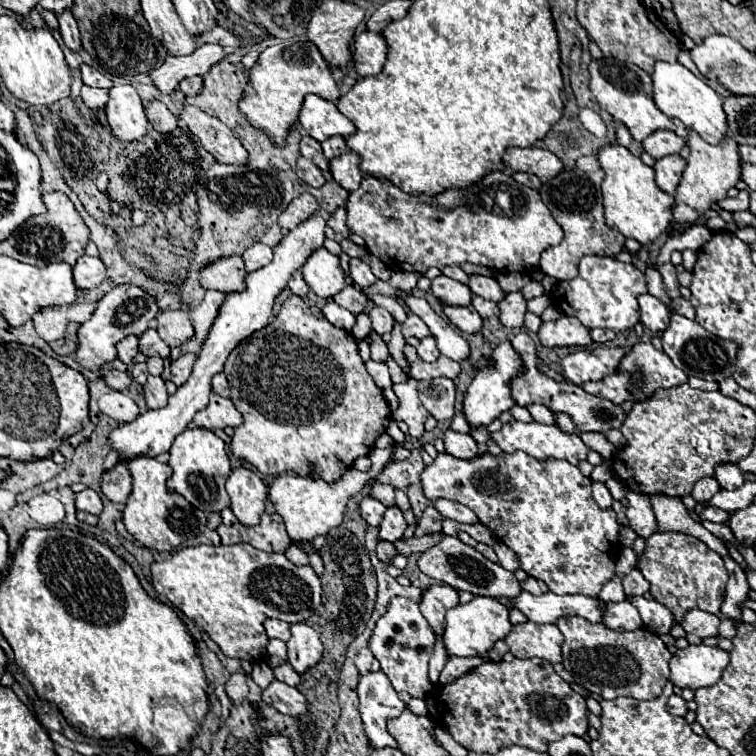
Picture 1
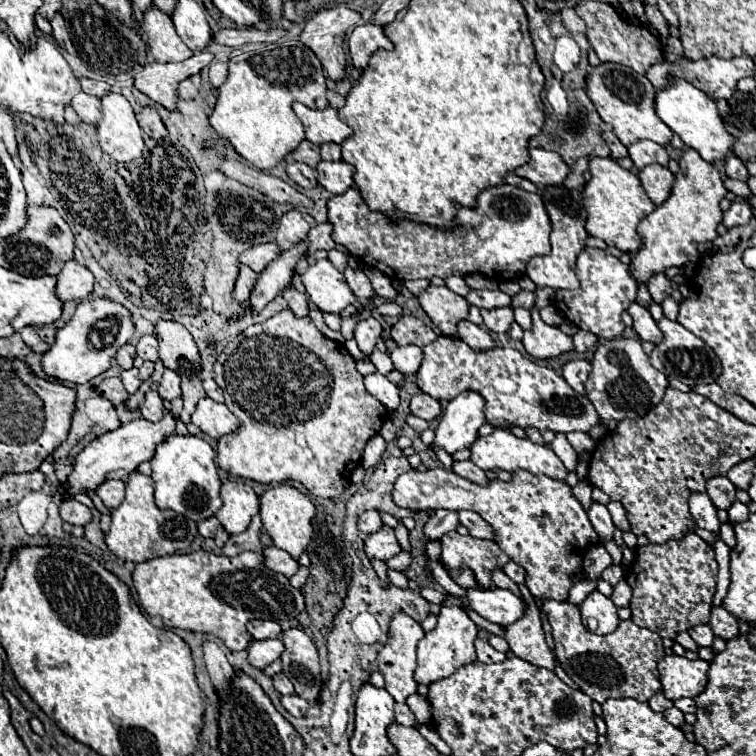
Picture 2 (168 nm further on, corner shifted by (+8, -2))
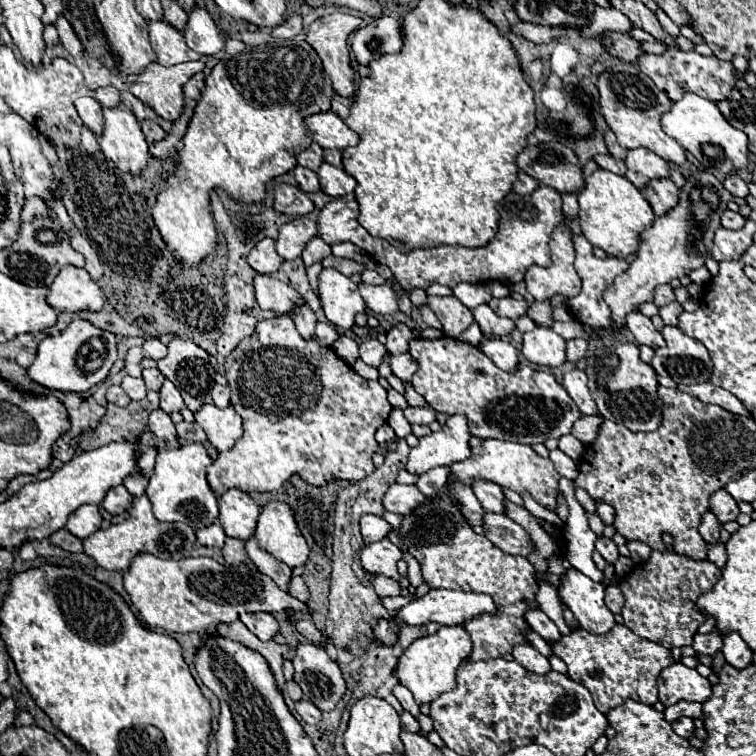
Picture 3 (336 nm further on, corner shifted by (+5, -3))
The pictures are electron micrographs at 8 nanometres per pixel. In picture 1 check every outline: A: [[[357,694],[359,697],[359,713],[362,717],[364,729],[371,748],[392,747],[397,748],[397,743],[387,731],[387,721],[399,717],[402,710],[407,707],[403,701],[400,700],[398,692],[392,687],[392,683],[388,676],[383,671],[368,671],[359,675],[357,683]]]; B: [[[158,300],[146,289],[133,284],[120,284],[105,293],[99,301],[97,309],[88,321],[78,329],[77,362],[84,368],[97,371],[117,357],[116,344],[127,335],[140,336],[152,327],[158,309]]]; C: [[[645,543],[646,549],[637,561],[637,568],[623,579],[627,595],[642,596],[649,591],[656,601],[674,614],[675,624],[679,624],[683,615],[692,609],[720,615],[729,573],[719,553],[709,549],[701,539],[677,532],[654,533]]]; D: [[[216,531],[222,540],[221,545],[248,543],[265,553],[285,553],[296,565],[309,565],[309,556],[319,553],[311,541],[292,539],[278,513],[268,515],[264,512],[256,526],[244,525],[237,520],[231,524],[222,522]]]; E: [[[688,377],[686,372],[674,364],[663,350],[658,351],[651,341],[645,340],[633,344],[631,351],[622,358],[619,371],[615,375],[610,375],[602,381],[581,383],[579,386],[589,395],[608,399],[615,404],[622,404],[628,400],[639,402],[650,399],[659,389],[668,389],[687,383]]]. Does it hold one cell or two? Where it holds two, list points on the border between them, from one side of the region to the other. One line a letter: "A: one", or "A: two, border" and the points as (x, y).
A: one
B: one
C: two, border (637, 567), (637, 570), (649, 583), (649, 591)
D: two, border (285, 552), (291, 545), (294, 545), (308, 556)
E: one

